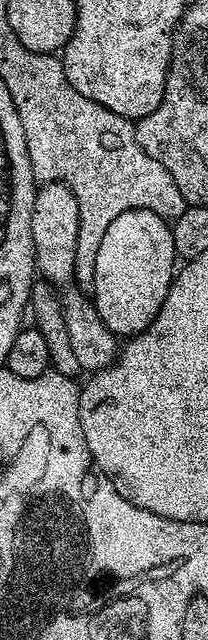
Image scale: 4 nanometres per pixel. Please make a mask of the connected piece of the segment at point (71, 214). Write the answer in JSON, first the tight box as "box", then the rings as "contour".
{"box":[32,181,80,285],"contour":[[[63,181],[45,182],[34,194],[32,243],[37,272],[50,285],[66,285],[76,276],[76,239],[80,231],[80,209],[76,195]]]}

